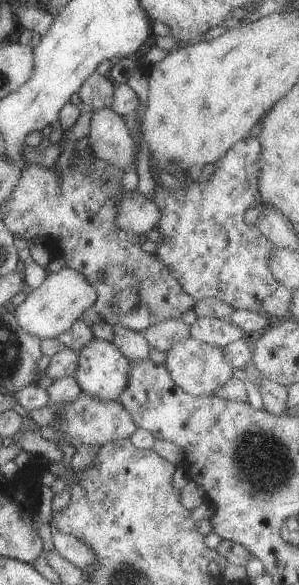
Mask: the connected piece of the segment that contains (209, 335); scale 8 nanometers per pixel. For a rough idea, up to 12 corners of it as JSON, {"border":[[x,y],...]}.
{"border":[[201,316],[190,335],[224,348],[247,337],[226,318]]}

